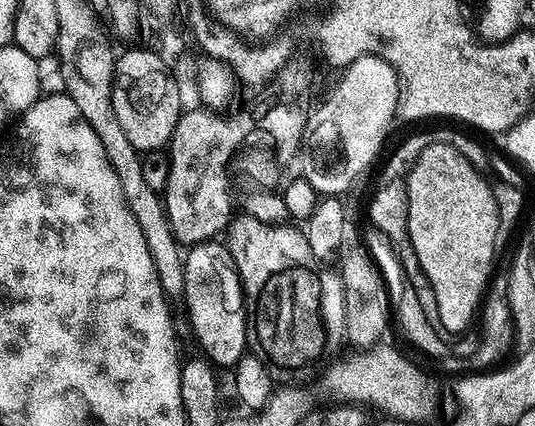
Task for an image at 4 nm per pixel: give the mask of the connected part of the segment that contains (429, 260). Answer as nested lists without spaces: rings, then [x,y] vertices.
[[[439,140],[431,141],[424,148],[404,179],[408,192],[408,236],[412,240],[416,260],[420,260],[420,268],[424,268],[428,284],[432,284],[432,292],[436,292],[440,324],[447,335],[462,334],[470,325],[475,325],[491,275],[496,269],[494,249],[498,209],[492,196],[492,185],[486,179],[487,175],[474,168],[454,146]]]

